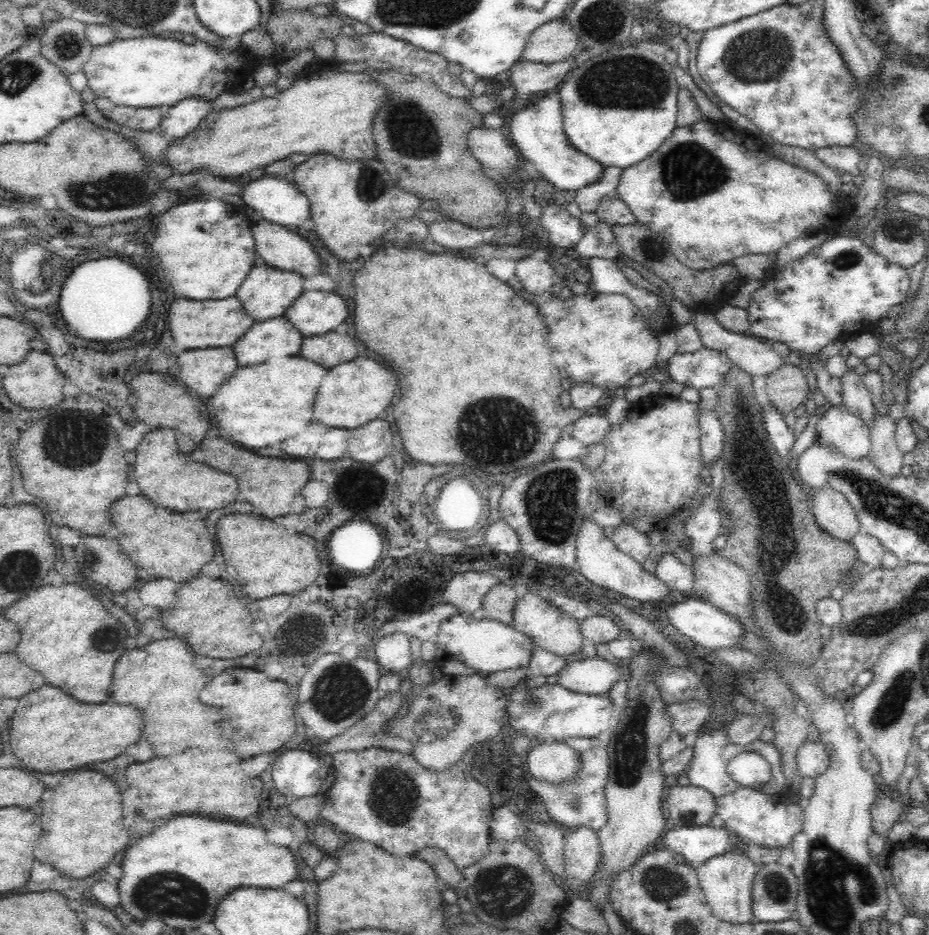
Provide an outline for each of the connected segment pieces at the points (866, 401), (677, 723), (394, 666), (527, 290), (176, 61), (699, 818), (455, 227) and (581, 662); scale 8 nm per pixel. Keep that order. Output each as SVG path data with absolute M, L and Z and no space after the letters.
M849 369L840 376L840 380L843 404L852 414L871 427L875 408L872 403L872 393L864 385L862 375L854 369Z
M691 699L669 704L667 710L672 717L673 730L678 731L680 736L686 736L690 732L697 732L706 724L712 708L702 701Z
M402 632L376 642L376 658L385 672L404 674L413 663L410 637Z
M532 255L515 261L515 276L522 283L521 292L528 297L546 292L557 280L552 265Z
M144 36L126 40L115 38L108 44L94 46L90 58L84 63L83 71L92 92L97 97L110 99L115 106L167 109L186 98L214 101L224 92L240 94L254 85L252 74L259 65L258 61L248 56L239 43L234 44L234 49L218 49L216 45L206 41L197 40L186 44L170 37Z
M675 785L670 787L666 801L670 827L708 825L715 815L715 796L702 787Z
M452 217L427 224L429 237L453 253L486 246L480 229L472 228Z
M573 657L559 670L558 684L582 694L601 695L608 693L612 685L620 678L628 676L618 663L612 663L602 657Z

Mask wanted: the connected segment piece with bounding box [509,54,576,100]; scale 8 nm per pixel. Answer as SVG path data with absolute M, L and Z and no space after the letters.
M573 54L560 62L548 64L518 59L509 68L509 82L516 88L515 97L526 100L562 84L568 72L575 68L574 60Z

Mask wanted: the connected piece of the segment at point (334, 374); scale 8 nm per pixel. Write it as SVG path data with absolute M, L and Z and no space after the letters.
M356 358L346 364L338 364L336 368L330 368L322 380L314 404L314 420L334 428L358 428L378 418L390 406L396 386L398 382L394 374L390 374L390 370L386 370L376 360Z

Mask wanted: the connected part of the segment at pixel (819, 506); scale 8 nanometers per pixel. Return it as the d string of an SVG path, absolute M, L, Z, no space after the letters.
M820 488L809 493L811 512L816 523L822 530L838 539L851 541L860 531L857 515L848 501L840 492L832 488Z

